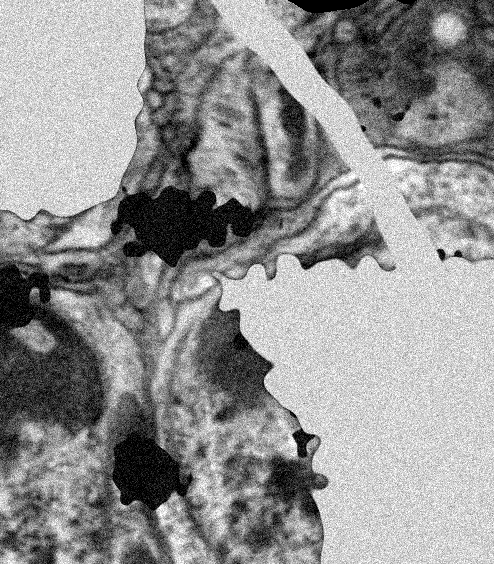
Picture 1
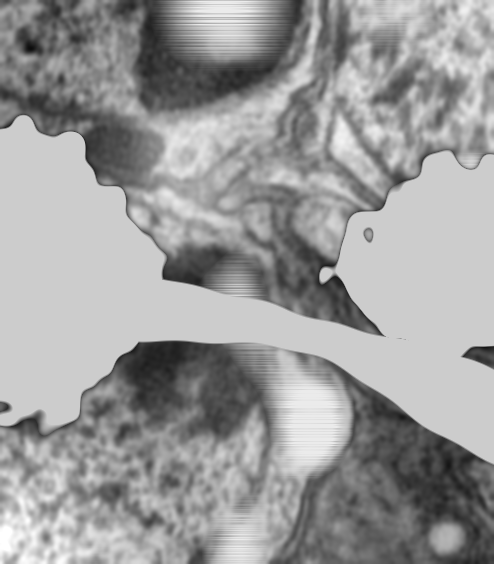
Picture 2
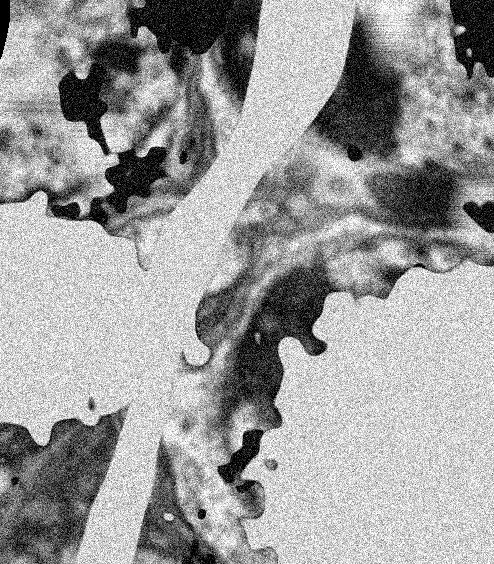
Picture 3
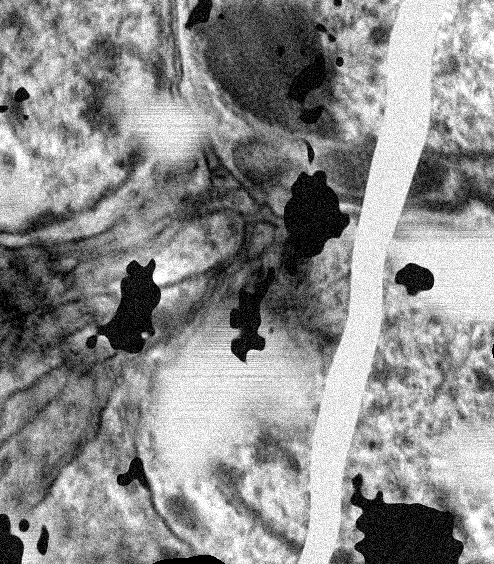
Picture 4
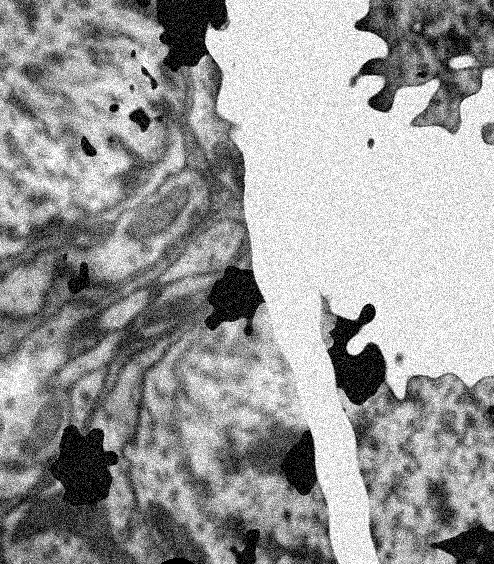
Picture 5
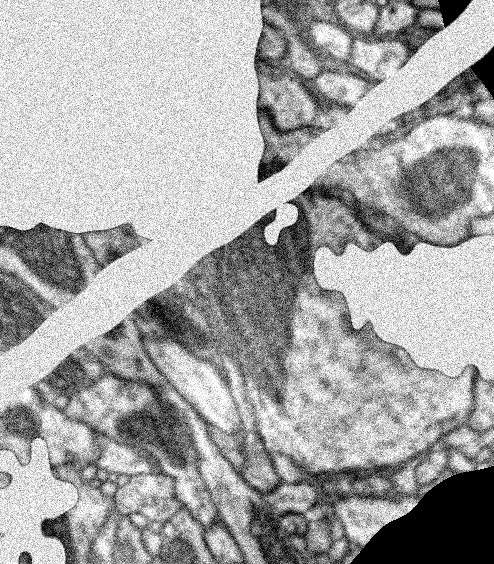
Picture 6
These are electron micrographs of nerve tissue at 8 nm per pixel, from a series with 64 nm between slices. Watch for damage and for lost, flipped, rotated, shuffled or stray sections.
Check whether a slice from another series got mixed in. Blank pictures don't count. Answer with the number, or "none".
6

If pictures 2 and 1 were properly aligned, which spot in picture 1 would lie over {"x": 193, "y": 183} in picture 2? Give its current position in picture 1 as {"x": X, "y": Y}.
{"x": 147, "y": 361}

